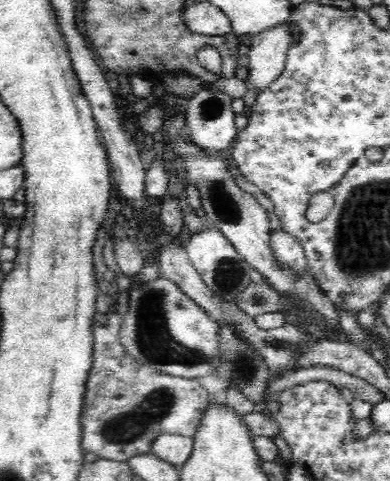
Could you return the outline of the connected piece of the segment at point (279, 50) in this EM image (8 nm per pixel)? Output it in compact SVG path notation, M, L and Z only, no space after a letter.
M285 22L250 36L245 51L249 56L249 72L248 77L243 79L247 89L254 88L260 92L278 76L281 76L285 68L287 50L291 46L290 27Z

